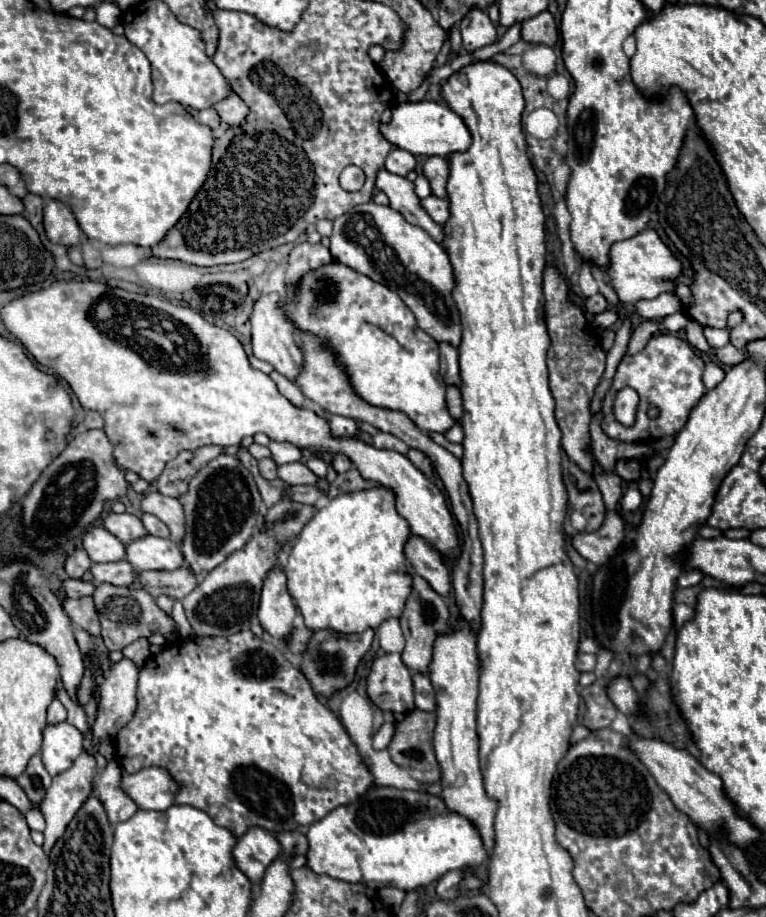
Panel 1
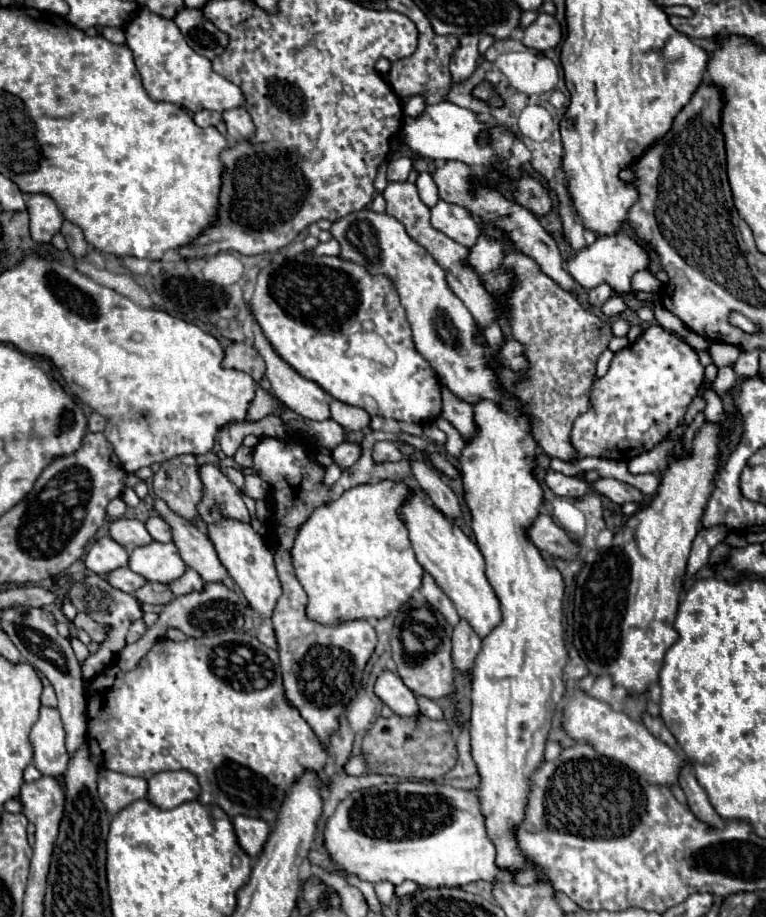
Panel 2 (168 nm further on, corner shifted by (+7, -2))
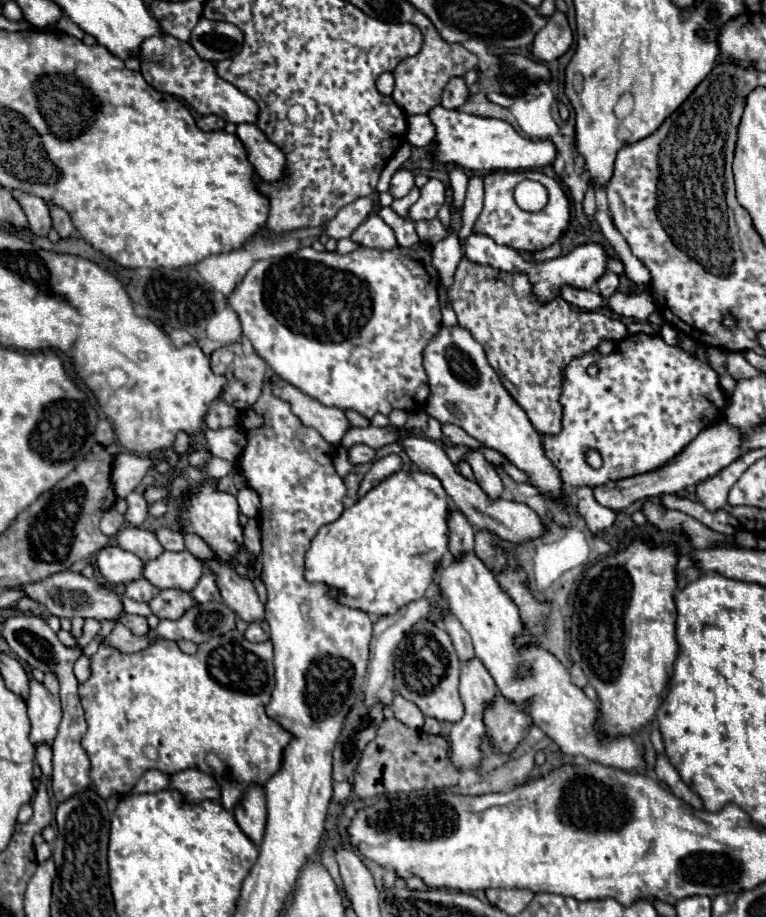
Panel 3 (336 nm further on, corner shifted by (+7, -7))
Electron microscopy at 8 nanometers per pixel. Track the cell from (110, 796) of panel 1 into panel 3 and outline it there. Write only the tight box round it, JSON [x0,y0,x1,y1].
[130,770,170,794]

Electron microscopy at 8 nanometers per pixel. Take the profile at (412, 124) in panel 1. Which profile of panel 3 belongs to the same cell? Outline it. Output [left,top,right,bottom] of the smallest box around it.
[428,106,556,172]

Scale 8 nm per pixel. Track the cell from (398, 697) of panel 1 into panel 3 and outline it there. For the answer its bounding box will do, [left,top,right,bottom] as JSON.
[390,694,424,728]

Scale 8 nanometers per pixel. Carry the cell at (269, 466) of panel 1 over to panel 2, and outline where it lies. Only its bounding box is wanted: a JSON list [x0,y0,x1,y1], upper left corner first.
[242,475,270,501]

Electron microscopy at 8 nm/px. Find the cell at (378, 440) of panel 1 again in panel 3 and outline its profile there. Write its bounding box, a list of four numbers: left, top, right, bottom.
[358,454,402,496]

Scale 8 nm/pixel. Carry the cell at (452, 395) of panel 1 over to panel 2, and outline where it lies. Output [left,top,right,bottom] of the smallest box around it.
[436,417,464,459]

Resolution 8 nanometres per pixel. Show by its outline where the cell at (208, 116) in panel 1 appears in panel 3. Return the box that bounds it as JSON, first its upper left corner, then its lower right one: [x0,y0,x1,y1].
[196,116,226,132]

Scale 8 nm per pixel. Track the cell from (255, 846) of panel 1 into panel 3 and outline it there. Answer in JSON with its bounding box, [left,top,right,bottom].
[234,786,266,846]

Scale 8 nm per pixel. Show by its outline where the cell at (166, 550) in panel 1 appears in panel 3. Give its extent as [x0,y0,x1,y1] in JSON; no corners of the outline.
[142,550,204,592]

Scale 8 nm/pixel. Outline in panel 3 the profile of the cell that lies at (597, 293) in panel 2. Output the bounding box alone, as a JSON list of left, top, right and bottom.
[598,272,618,300]

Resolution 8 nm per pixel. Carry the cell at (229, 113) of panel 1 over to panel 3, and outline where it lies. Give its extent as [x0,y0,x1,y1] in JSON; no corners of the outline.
[236,124,284,182]

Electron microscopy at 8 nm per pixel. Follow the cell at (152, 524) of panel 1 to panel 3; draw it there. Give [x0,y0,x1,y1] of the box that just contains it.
[154,528,184,552]

